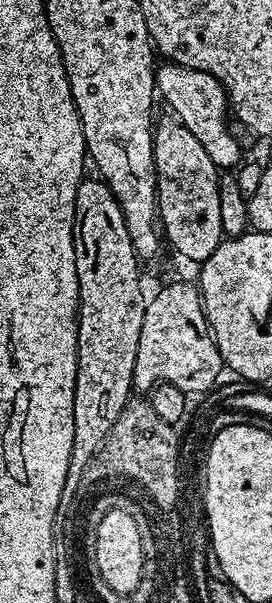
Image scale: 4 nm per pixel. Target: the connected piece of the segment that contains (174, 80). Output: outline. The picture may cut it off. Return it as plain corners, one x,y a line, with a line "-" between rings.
163,63
155,71
155,88
161,101
175,112
172,113
174,120
182,123
195,136
197,143
205,147
205,152
209,154
209,159
213,159
216,167
227,171
240,164
244,156
243,149
227,126
227,117
229,121
227,93
216,77
205,71
197,71
193,67

